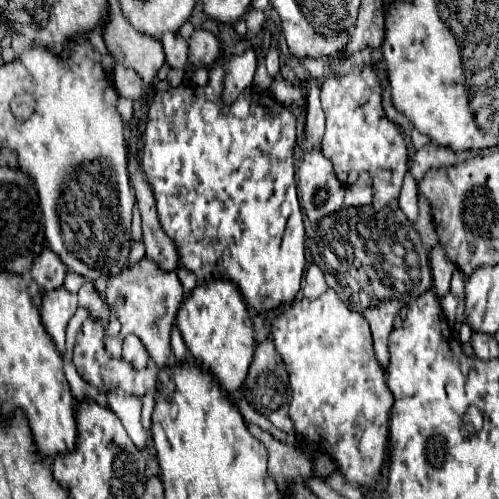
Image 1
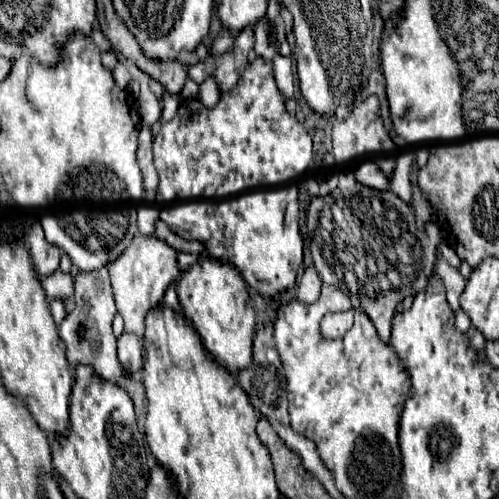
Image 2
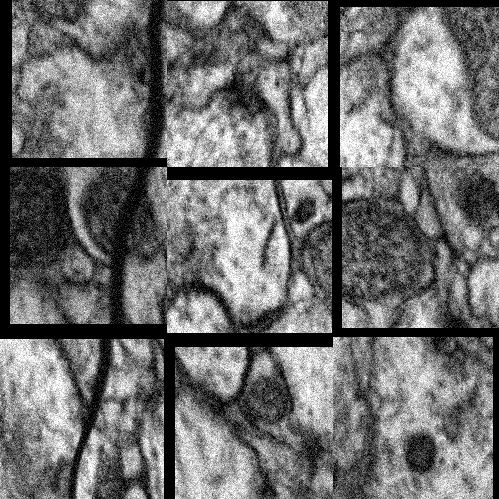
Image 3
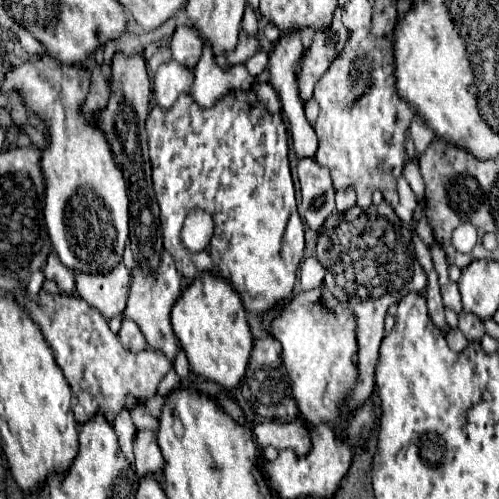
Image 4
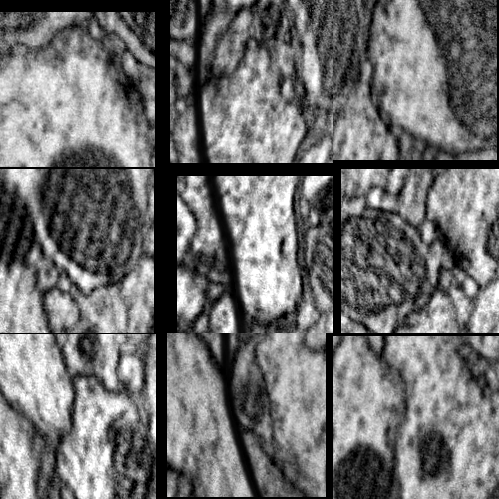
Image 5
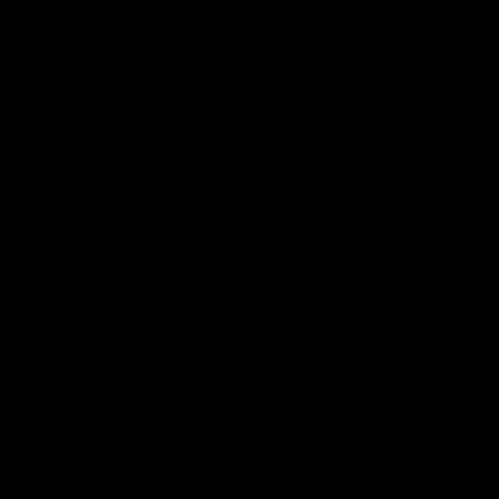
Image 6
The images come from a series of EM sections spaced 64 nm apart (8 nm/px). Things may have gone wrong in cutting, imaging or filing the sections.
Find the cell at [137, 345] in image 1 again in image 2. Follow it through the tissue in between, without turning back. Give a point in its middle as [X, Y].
[130, 351]

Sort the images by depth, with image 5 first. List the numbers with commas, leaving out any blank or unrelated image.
5, 2, 1, 3, 4

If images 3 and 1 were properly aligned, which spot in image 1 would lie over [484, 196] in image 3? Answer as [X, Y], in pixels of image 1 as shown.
[479, 202]

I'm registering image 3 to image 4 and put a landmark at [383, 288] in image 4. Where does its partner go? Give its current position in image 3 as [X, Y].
[386, 282]

